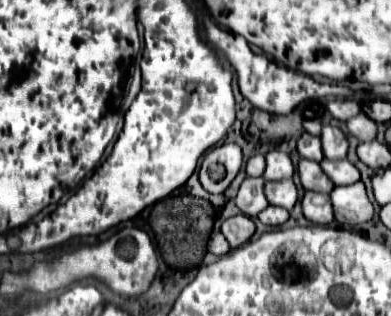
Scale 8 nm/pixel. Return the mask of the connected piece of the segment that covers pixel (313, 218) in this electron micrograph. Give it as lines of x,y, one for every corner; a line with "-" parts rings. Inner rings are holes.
306,192
302,198
302,210
306,220
312,224
330,224
334,222
332,214
332,202
328,194
322,192

